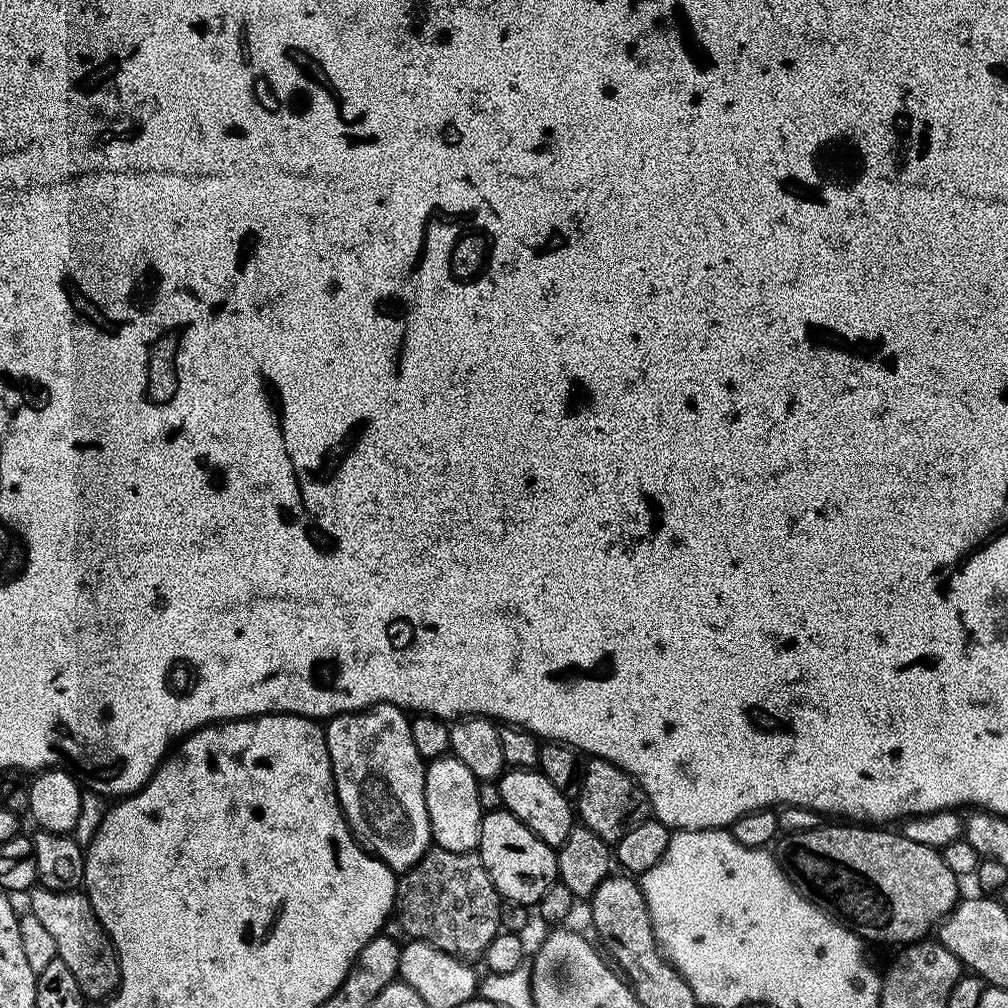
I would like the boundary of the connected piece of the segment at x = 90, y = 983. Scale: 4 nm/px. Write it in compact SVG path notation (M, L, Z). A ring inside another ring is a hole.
M39 886L31 889L27 897L27 911L42 926L46 926L52 937L58 959L74 973L74 979L82 994L89 1001L111 997L120 986L120 960L116 956L116 947L94 914L94 906L83 891L55 892Z

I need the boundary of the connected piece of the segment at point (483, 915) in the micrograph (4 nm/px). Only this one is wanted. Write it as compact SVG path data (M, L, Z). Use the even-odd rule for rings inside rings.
M432 846L413 868L408 869L397 879L394 916L400 921L402 930L406 930L409 938L424 940L427 944L438 946L438 950L446 954L471 961L472 956L483 957L490 942L494 942L494 938L500 935L501 903L501 894L494 886L479 851L455 852Z

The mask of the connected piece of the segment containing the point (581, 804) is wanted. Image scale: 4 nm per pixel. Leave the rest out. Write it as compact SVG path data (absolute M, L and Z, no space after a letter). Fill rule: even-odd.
M595 758L587 761L582 790L574 800L574 812L583 827L594 830L610 846L650 816L648 799L636 779L626 774L626 770Z

